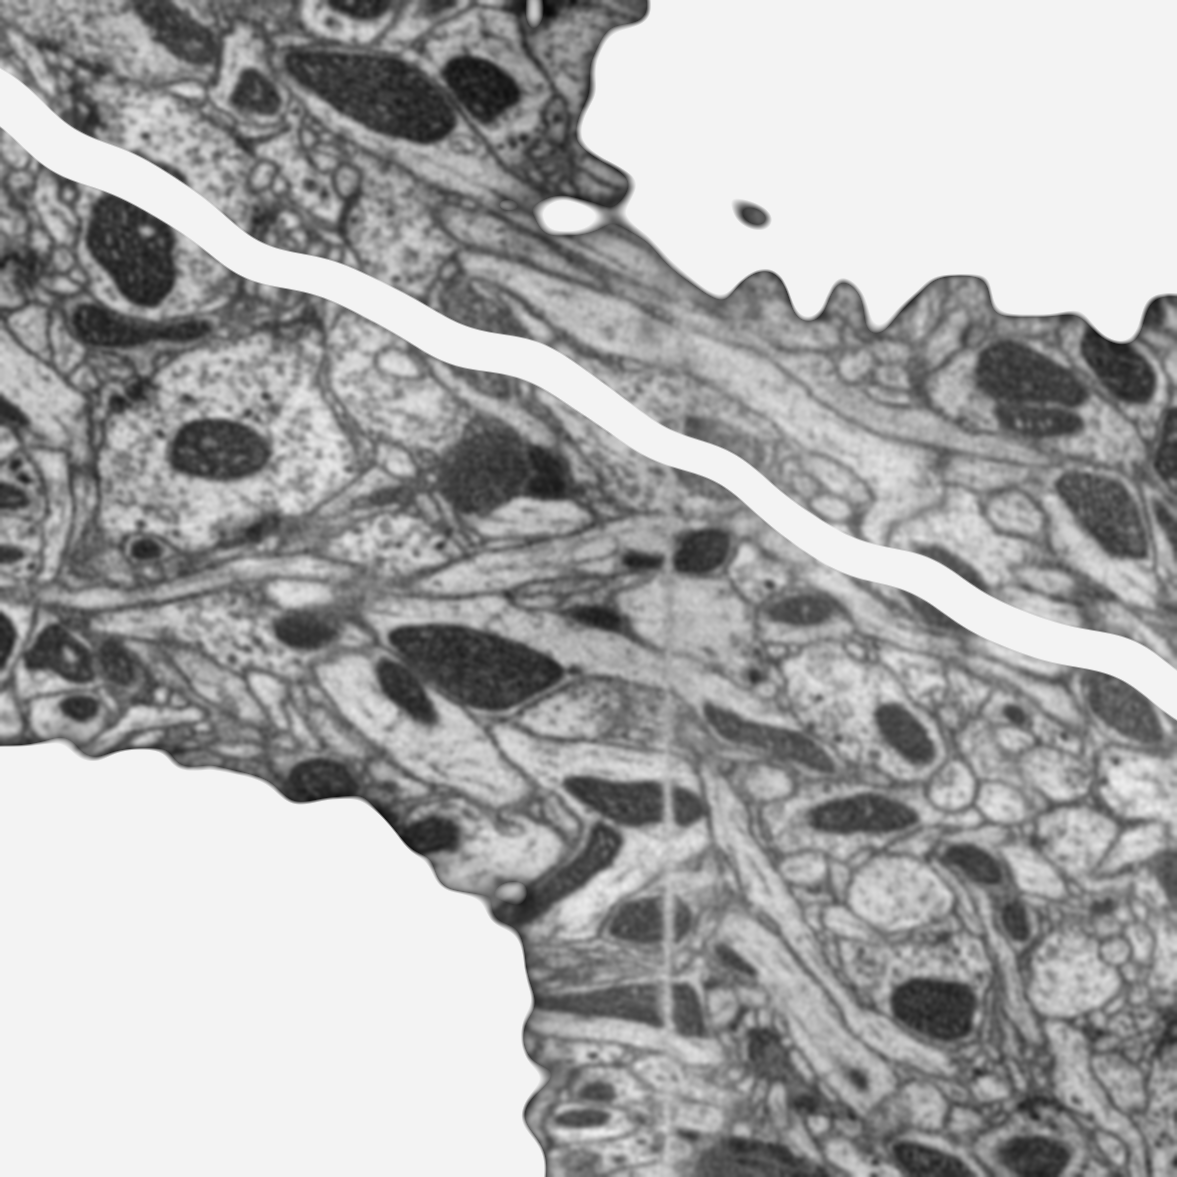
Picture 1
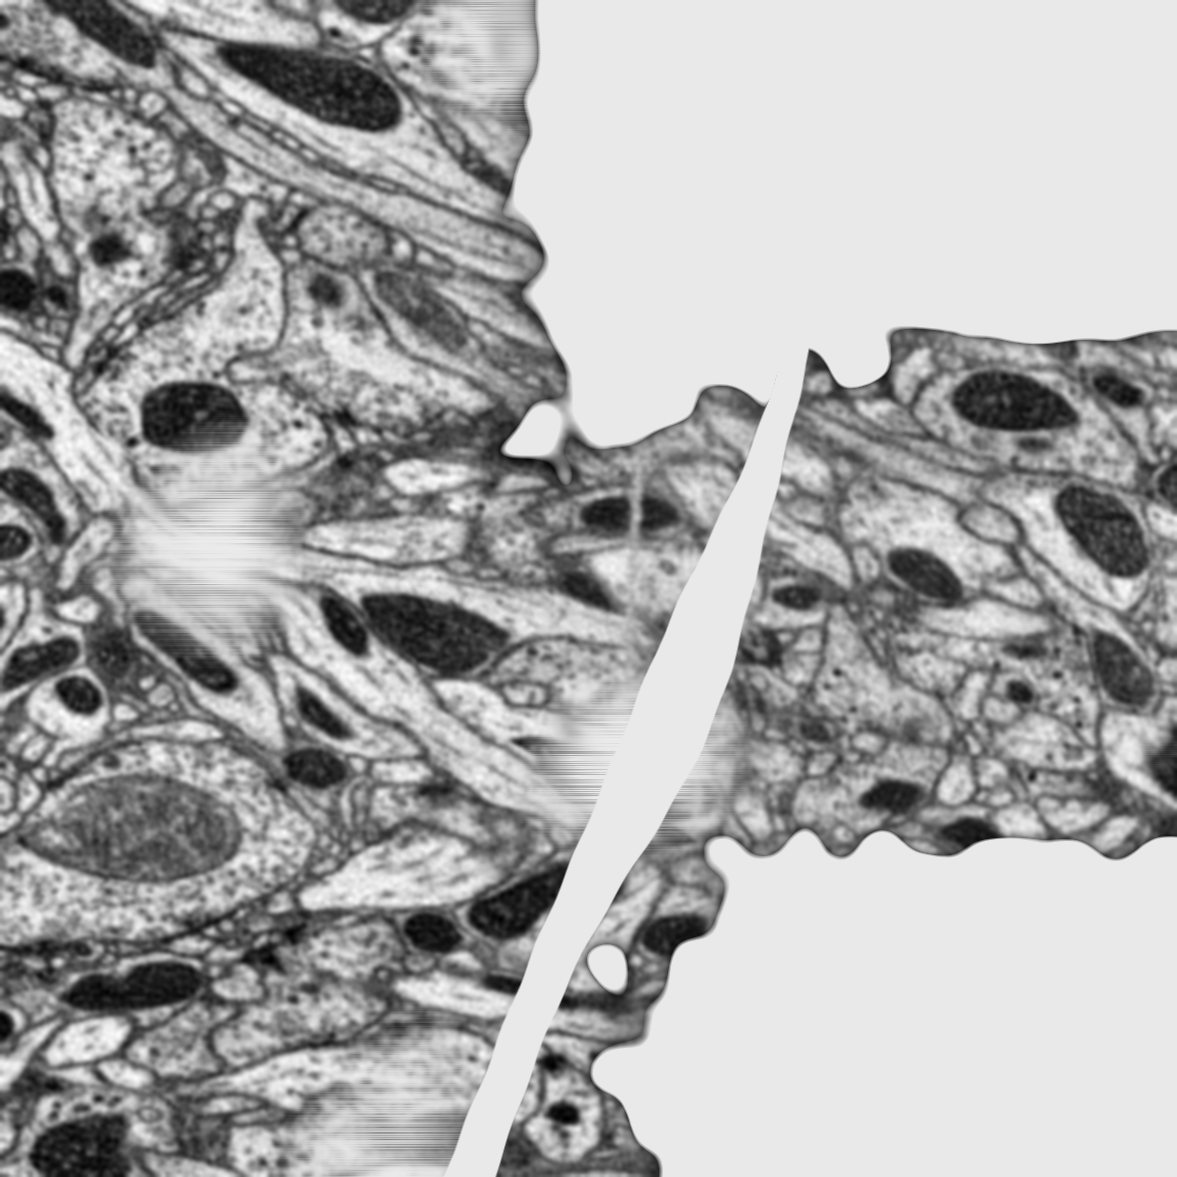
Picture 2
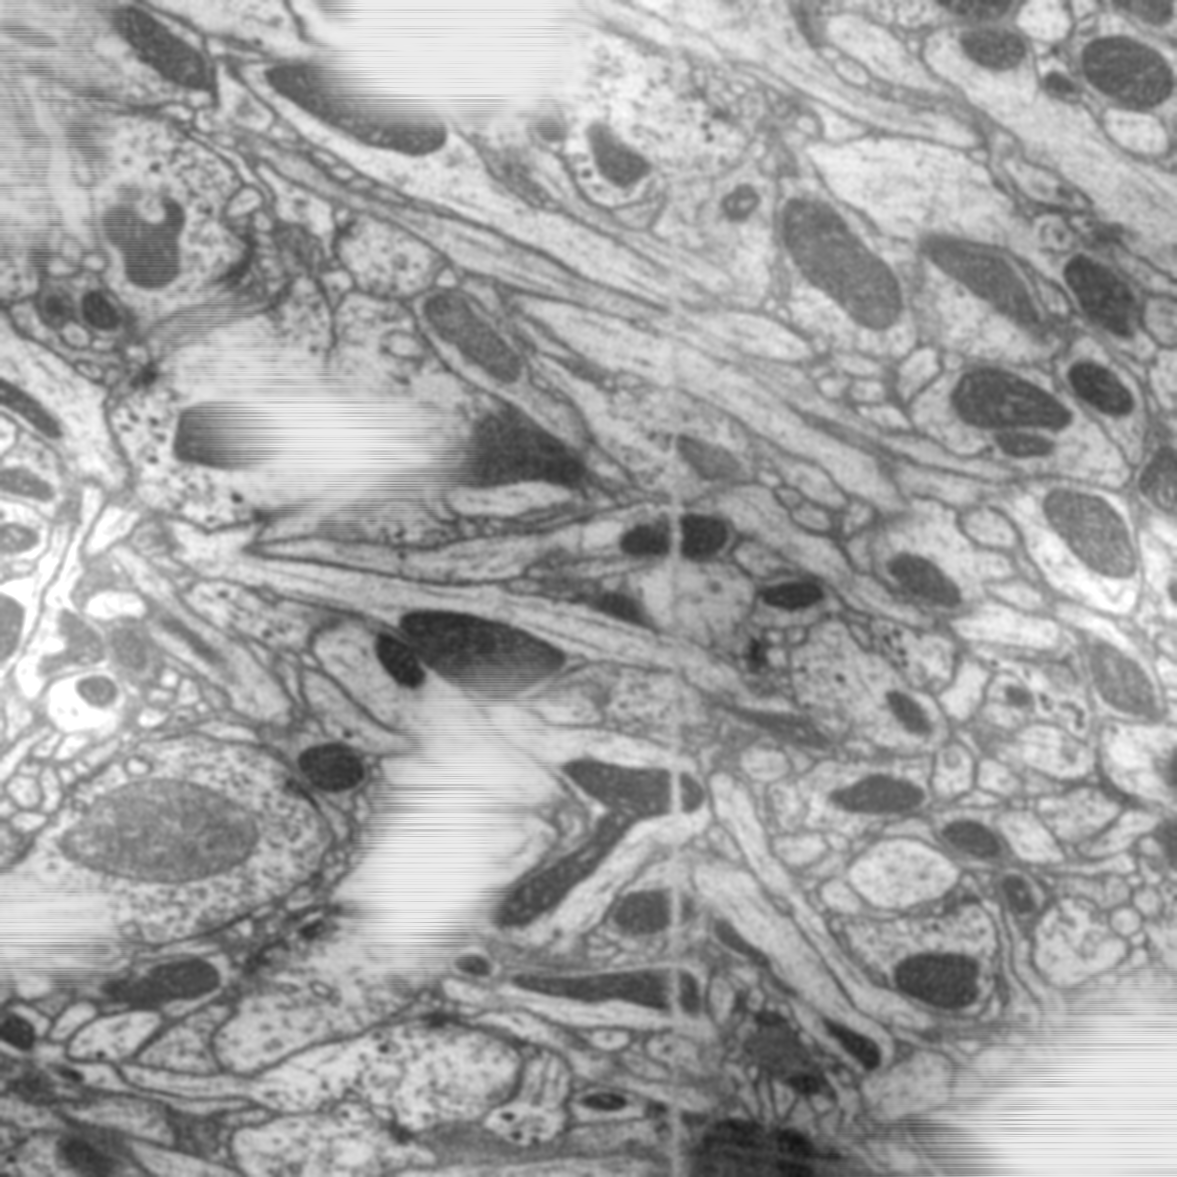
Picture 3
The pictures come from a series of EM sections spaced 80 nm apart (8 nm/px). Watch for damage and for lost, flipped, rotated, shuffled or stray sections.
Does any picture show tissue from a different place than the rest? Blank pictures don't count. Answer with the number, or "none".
none

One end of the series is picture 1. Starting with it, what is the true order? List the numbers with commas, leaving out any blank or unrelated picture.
1, 3, 2

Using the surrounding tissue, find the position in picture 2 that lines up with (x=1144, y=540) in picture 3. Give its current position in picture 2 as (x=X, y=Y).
(x=1161, y=541)

